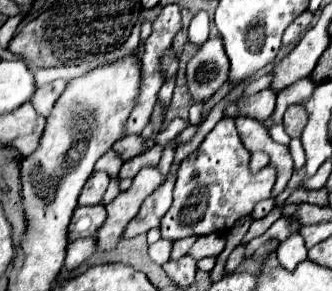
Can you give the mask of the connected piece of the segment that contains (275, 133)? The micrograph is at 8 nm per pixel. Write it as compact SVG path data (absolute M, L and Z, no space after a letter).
M267 117L267 119L265 119L265 121L261 121L261 123L267 127L267 133L269 133L269 137L271 137L275 143L289 145L289 135L285 133L283 123L275 123L275 121L273 121L273 117Z

